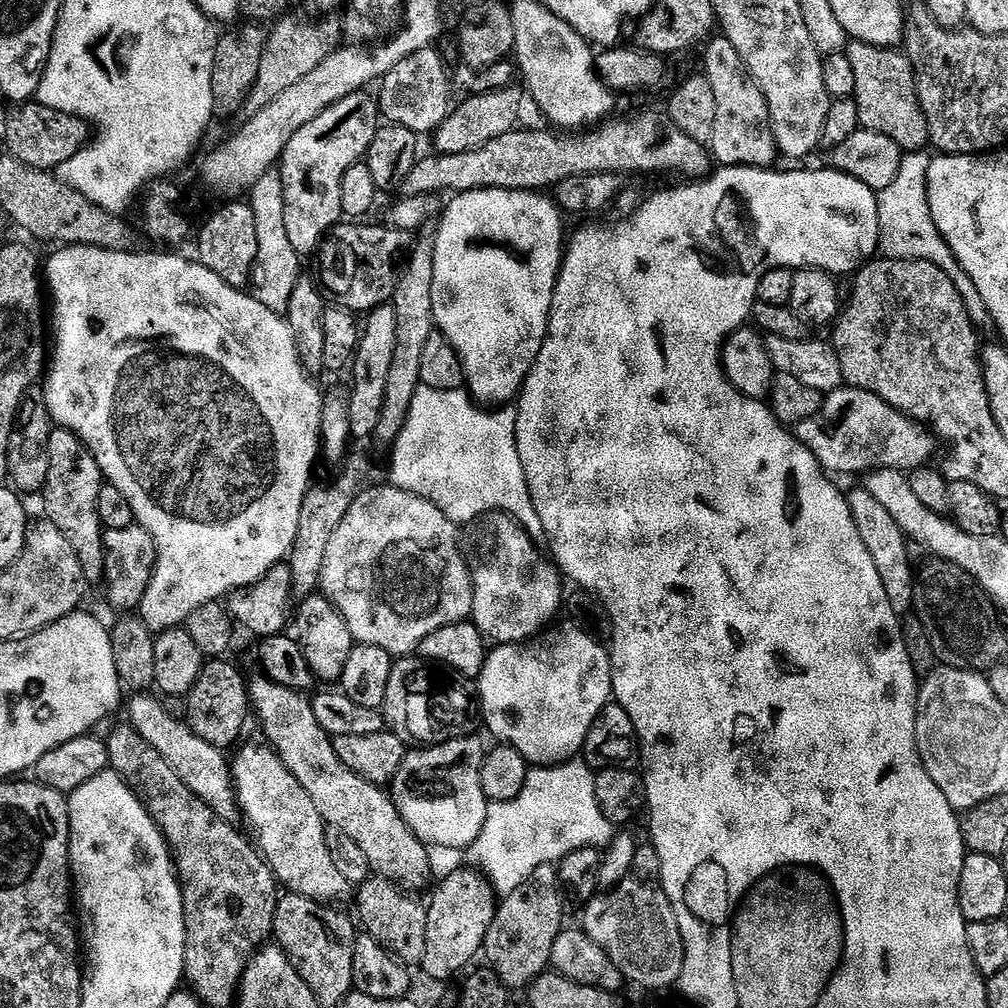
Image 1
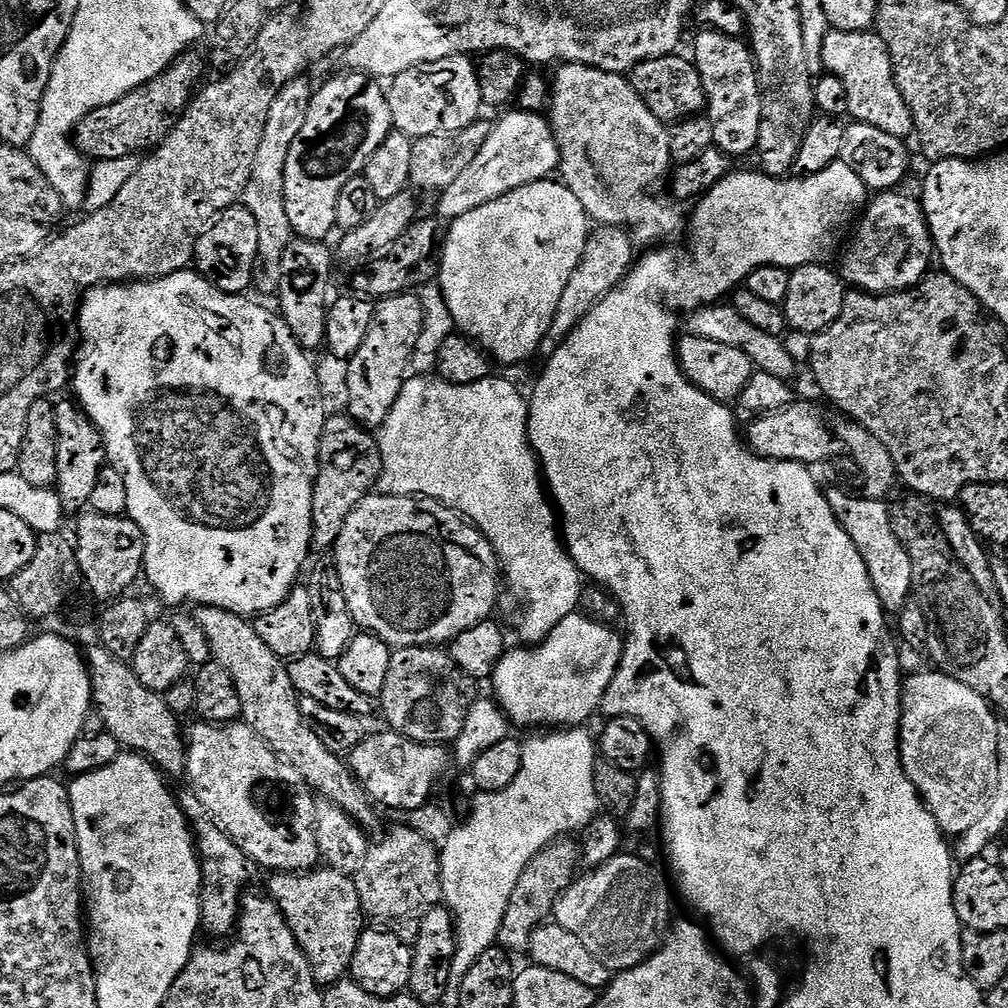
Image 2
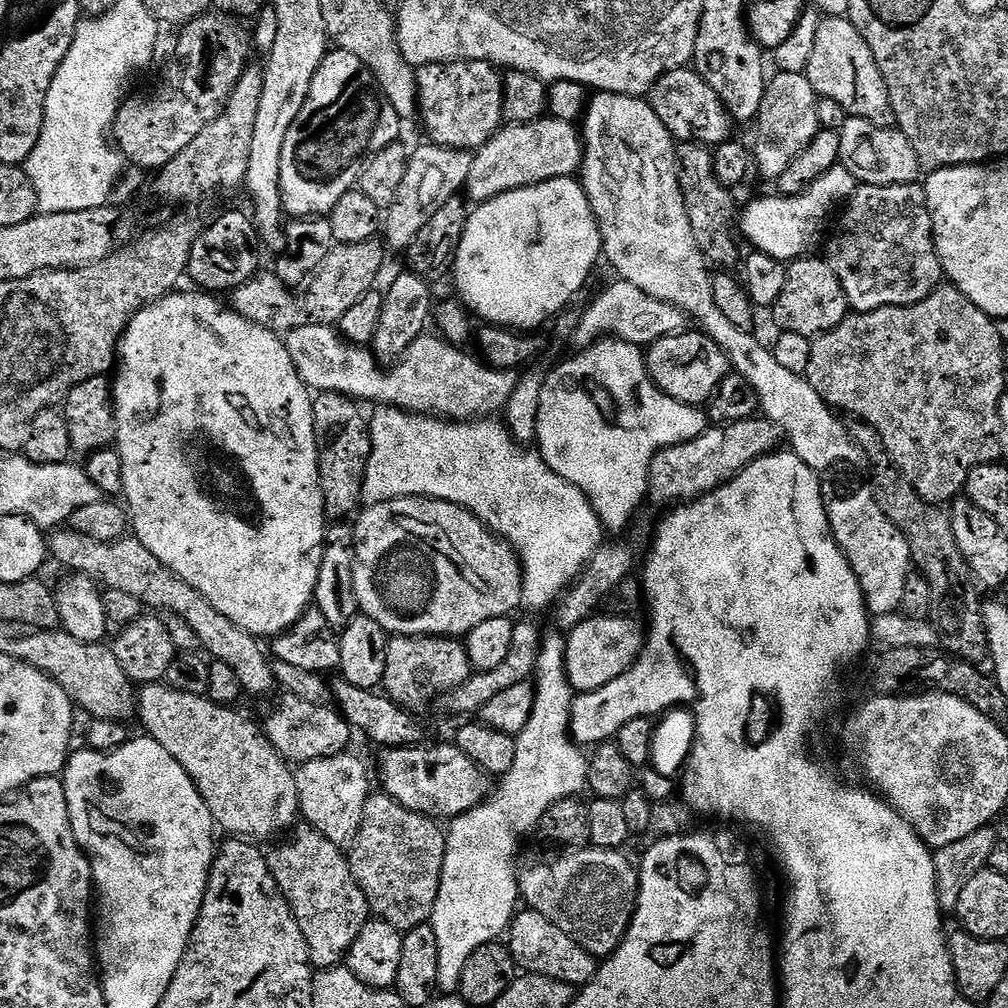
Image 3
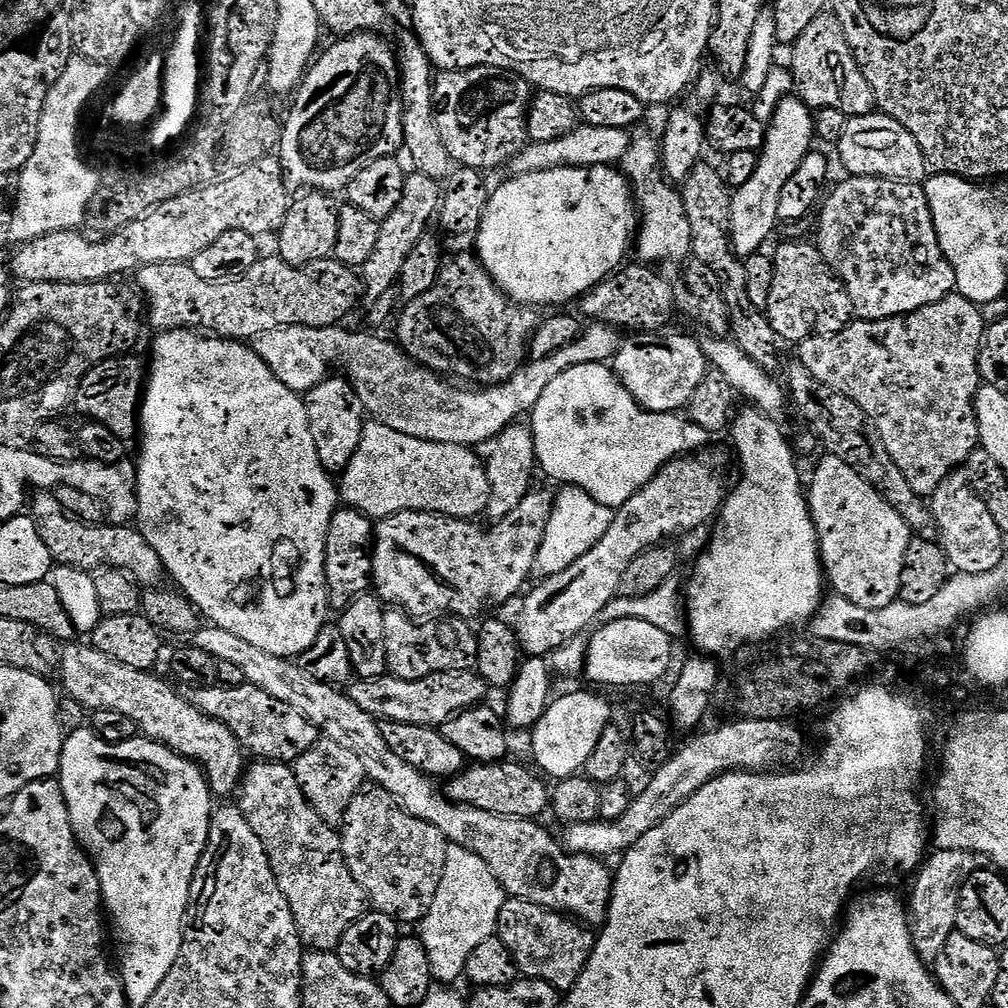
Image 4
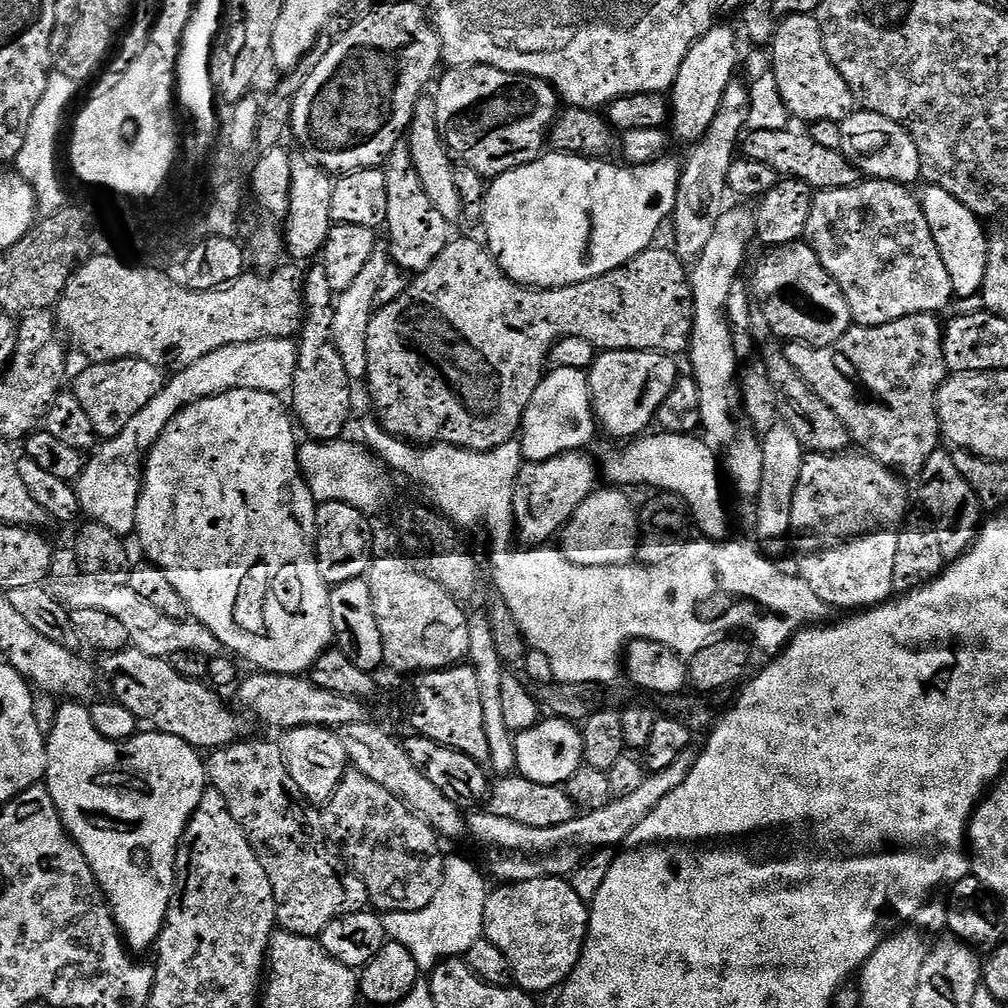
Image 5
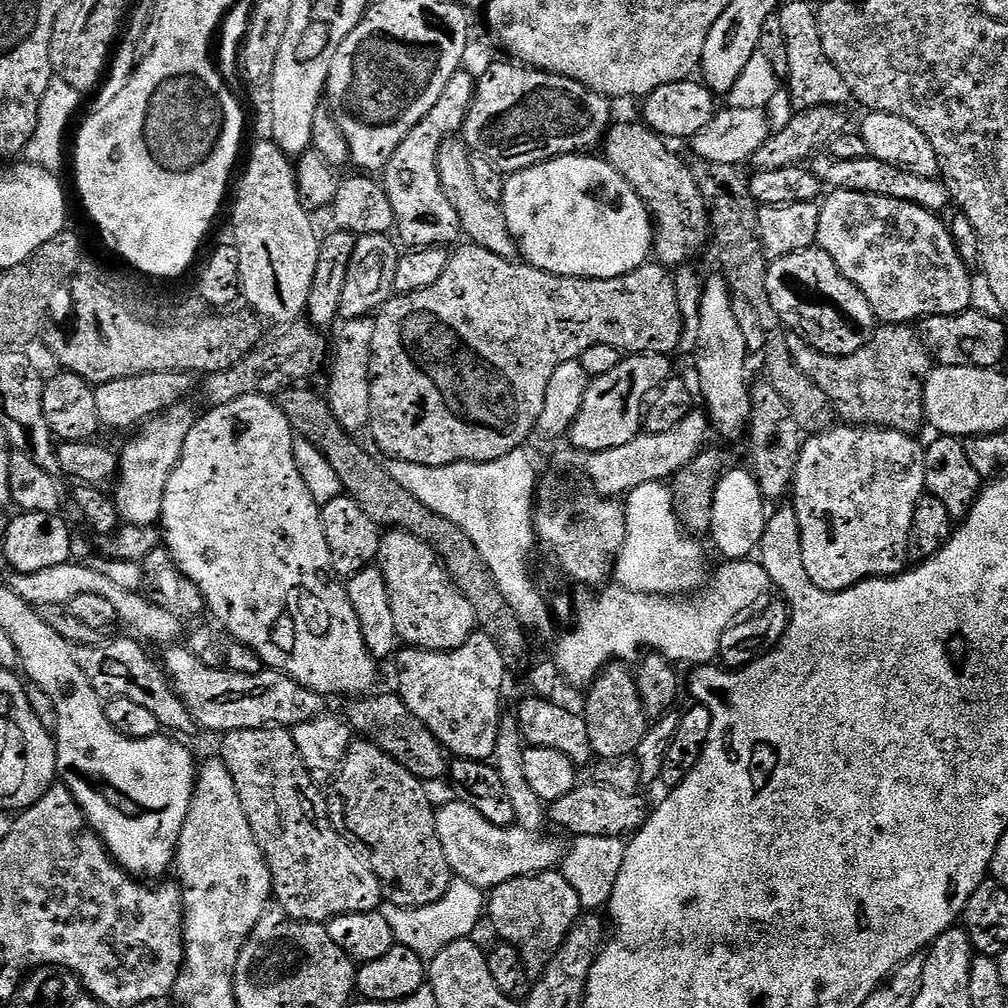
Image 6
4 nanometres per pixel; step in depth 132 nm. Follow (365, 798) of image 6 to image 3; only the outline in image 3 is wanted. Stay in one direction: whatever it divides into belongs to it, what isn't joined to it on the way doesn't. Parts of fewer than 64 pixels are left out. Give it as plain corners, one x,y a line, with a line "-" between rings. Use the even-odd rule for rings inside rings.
372,794
369,795
366,810
362,814
362,826
347,853
348,865
362,894
366,894
371,915
375,919
386,921
402,934
429,923
432,918
434,902
438,898
442,882
442,866
446,854
446,832
436,824
439,823
433,817
406,810
389,796

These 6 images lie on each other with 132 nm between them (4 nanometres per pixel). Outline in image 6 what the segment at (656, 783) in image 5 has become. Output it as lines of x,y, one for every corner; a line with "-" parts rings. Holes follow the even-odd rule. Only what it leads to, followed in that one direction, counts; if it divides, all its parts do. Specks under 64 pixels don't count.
455,798
449,801
435,809
436,833
453,877
470,882
475,888
491,890
523,876
553,871
563,861
565,845
551,840
548,834
528,832
519,826
494,826
494,822
486,822
474,806
466,806

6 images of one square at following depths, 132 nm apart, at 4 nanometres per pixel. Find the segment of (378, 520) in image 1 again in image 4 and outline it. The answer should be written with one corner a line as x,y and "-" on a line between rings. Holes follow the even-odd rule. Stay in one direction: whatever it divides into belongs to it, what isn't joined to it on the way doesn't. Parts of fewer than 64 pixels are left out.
530,490
521,498
518,506
506,514
501,520
495,521
490,527
479,528
476,522
471,519
455,520
453,516
440,516
436,512
399,512
393,516
388,516
379,521
374,528
374,543
372,545
372,588
375,595
379,596
385,605
391,606
393,609
408,613
413,618
473,618
479,614
483,608
492,608
495,604
504,604
507,600
512,600
516,595
519,597
525,591
524,583
528,580
528,575
533,575
536,559
538,558
538,550
542,546
542,538
546,532
548,519
552,513
552,505
554,503
553,493
536,492

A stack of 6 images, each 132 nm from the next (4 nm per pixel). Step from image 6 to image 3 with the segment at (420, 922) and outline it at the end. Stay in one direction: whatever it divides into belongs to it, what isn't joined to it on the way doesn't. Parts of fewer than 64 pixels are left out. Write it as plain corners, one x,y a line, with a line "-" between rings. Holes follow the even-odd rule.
563,635
541,639
534,673
534,711
526,730
516,736
514,766
483,804
447,825
442,882
430,921
438,942
436,987
441,993
459,989
462,970
478,946
499,941
507,933
518,911
516,900
518,904
521,899
516,868
520,839
539,829
542,814
554,802
579,797
588,787
588,756
570,739
574,693
566,674
567,645

